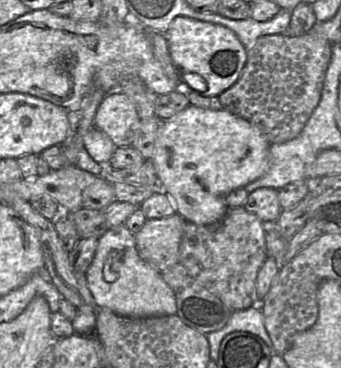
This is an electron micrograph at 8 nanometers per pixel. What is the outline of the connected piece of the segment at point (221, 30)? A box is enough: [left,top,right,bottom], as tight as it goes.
[166,16,246,97]

